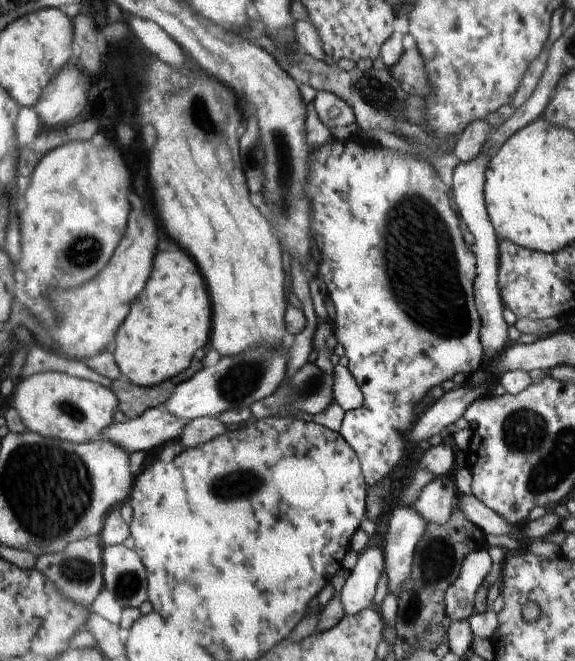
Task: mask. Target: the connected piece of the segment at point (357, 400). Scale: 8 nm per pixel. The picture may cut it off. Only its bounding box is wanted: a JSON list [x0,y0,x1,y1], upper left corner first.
[332,365,364,411]

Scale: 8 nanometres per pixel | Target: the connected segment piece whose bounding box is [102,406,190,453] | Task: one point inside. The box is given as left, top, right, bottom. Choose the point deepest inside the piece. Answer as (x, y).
(156, 427)

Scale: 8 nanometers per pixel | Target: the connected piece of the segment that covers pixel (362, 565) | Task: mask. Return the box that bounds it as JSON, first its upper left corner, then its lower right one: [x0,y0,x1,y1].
[339,547,385,615]

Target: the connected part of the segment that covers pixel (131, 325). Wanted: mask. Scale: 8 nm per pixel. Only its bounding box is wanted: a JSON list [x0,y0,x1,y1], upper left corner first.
[113,250,210,387]

